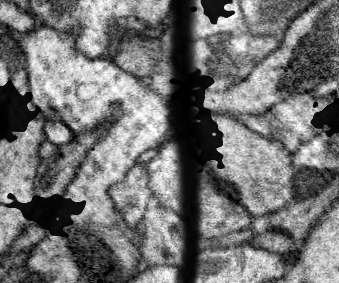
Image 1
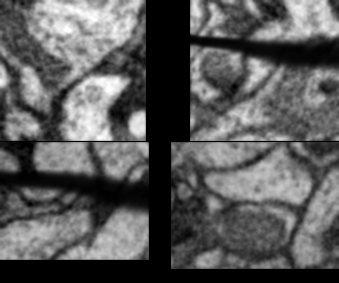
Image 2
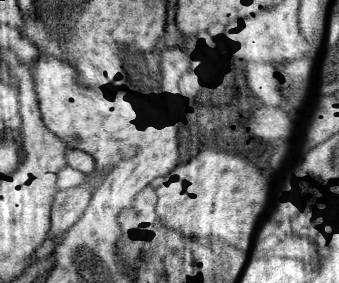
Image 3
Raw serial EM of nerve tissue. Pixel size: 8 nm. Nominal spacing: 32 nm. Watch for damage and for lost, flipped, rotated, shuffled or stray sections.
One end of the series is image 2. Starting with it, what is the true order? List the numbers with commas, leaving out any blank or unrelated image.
2, 3, 1

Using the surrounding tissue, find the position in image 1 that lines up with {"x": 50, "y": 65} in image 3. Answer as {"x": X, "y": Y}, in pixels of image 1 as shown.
{"x": 50, "y": 39}

